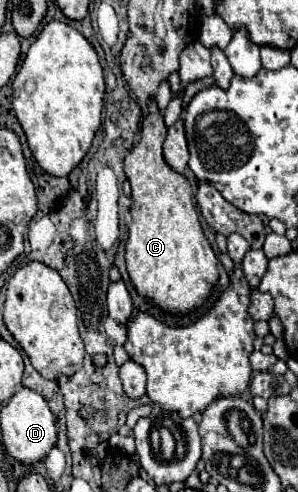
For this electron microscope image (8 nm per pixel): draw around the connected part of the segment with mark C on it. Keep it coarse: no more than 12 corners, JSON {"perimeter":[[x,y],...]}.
{"perimeter":[[150,99],[124,159],[126,269],[172,315],[220,279],[190,183],[162,155]]}

